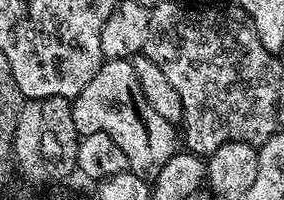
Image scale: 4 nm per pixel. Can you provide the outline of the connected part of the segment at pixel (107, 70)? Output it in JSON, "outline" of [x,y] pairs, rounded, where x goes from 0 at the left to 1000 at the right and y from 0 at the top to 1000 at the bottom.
{"outline":[[[419,300],[359,305],[349,360],[320,380],[306,440],[254,495],[257,595],[275,675],[296,680],[320,660],[377,660],[419,740],[447,775],[451,865],[514,900],[560,880],[574,820],[627,765],[630,670],[616,655],[613,615],[574,600],[546,540],[518,510],[504,440],[489,430],[489,380],[475,370],[465,305]]]}

